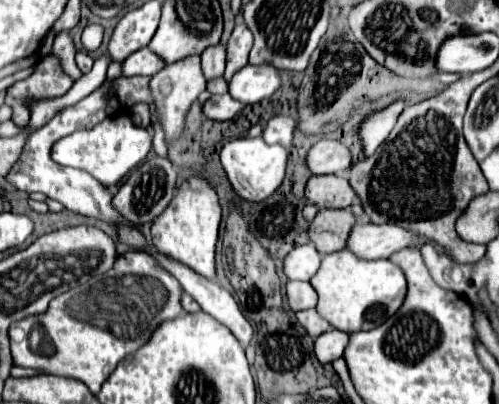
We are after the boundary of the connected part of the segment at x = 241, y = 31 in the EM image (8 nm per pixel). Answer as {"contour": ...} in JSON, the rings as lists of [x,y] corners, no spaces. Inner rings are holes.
{"contour":[[[242,21],[236,23],[232,37],[228,41],[228,57],[226,57],[226,73],[224,73],[226,81],[230,81],[232,75],[248,63],[248,53],[252,49],[252,41],[254,39],[252,39],[250,29]]]}

